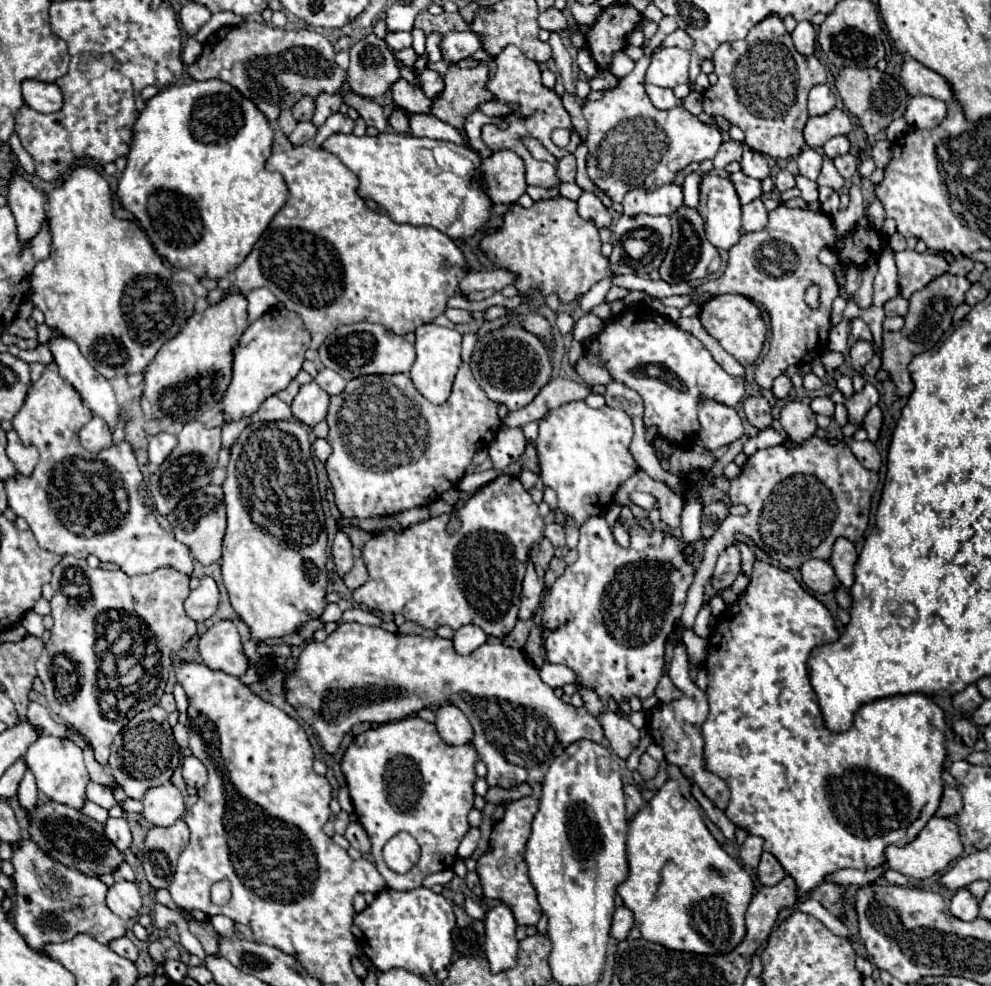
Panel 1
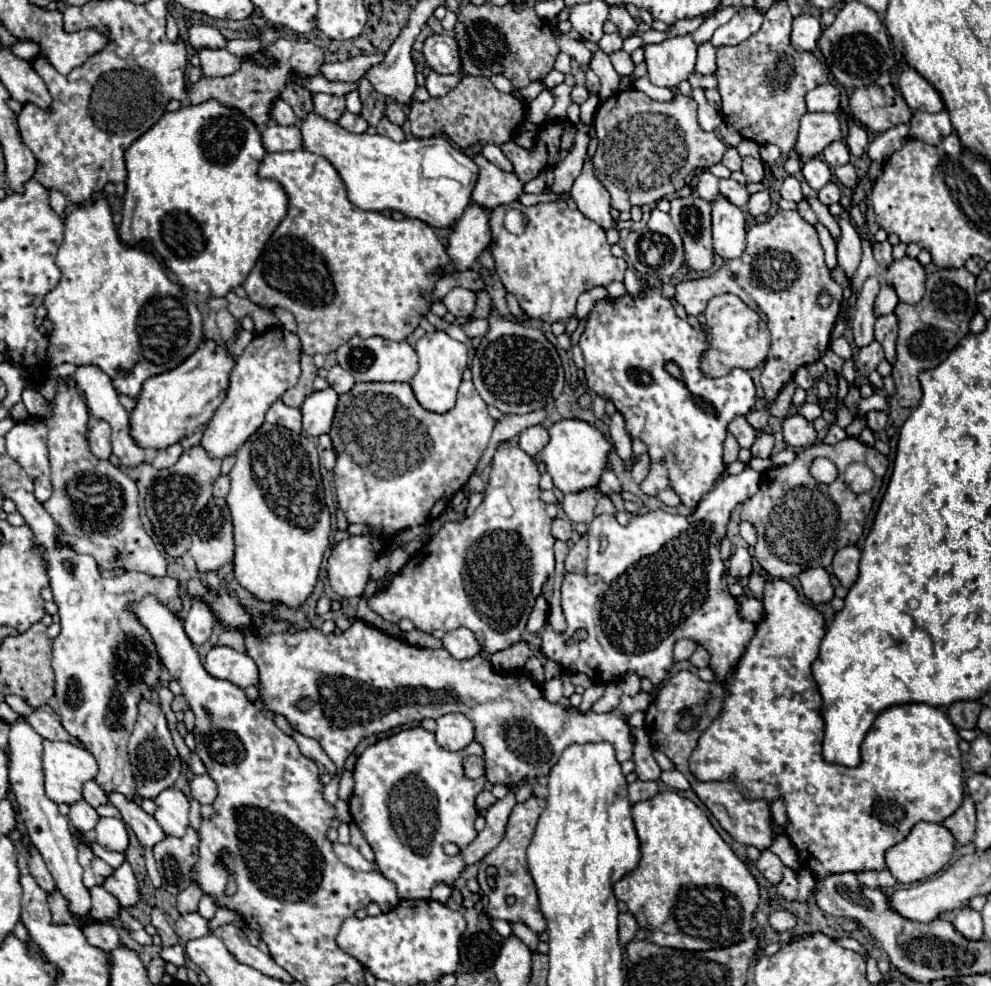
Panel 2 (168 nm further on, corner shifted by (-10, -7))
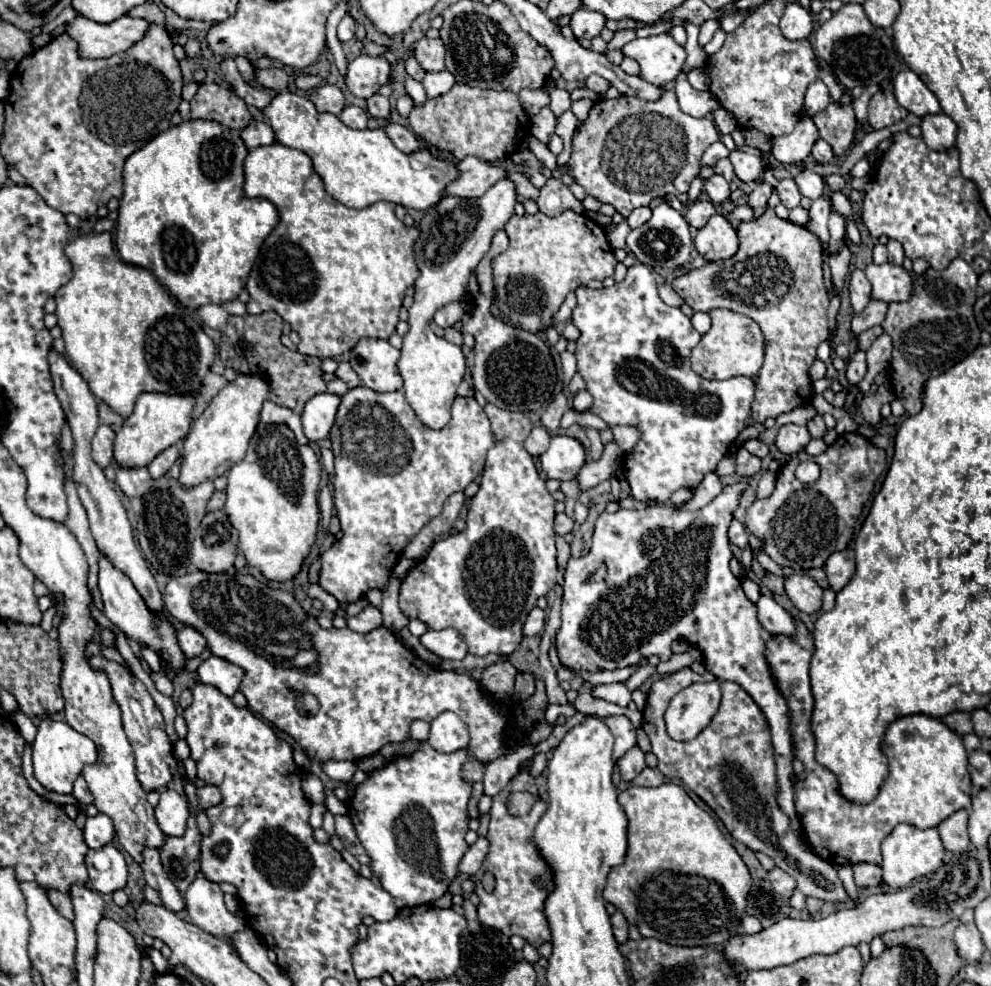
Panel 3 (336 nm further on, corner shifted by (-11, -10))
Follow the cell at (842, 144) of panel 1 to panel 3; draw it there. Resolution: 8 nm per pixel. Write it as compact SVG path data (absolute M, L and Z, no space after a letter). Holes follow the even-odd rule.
M818 140L812 148L812 156L818 164L830 164L834 160L834 154L832 154L832 146L828 146L824 140Z

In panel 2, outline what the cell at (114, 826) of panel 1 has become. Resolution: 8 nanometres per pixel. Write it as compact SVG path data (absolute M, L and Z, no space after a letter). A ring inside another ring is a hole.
M99 817L95 825L95 839L101 847L107 851L119 851L123 853L129 845L129 835L125 829L125 823L115 817Z

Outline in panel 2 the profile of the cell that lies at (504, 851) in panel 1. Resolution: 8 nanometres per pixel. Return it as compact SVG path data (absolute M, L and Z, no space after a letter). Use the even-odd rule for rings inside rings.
M531 795L525 803L517 803L507 819L507 827L505 827L505 835L503 835L501 843L497 845L497 849L493 849L487 857L481 859L479 875L477 875L481 889L489 897L487 917L503 919L507 923L525 923L535 933L543 933L547 929L547 925L545 925L545 917L539 909L539 899L537 899L537 889L535 889L533 877L527 869L527 847L531 843L531 835L535 831L537 819L543 809L545 809L545 799L539 799L535 795ZM487 867L497 869L495 887L489 887L489 883L487 883Z

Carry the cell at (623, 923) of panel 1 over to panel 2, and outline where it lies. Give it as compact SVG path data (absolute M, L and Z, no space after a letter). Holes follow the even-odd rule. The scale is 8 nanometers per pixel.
M619 913L619 943L621 947L625 947L637 931L637 921L631 913Z

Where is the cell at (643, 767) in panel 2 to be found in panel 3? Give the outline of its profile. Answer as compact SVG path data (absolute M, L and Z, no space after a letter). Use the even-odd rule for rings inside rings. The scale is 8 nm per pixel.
M634 746L630 752L626 752L624 758L620 758L616 762L620 774L622 774L622 780L624 782L630 782L636 778L636 774L640 774L640 770L644 770L646 766L646 758L644 758L644 752L640 750L640 746Z

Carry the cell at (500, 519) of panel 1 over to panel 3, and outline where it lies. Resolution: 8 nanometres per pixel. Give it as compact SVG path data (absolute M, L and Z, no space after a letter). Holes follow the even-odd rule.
M486 404L484 412L488 414L490 422L492 422L492 434L496 438L496 444L488 450L488 456L486 456L486 466L484 466L484 472L482 472L482 482L480 482L480 490L476 492L476 496L472 498L470 502L470 510L468 510L468 516L466 516L466 530L464 532L454 532L450 536L444 536L440 538L432 548L430 552L426 554L426 558L422 558L408 574L406 578L402 580L402 586L400 586L400 596L398 596L398 604L400 604L400 610L404 616L408 618L414 618L414 620L420 620L424 622L428 628L432 630L444 630L444 628L456 628L458 632L464 634L466 638L466 644L468 644L468 652L474 654L474 656L486 656L486 654L498 654L500 658L508 658L508 654L512 654L518 644L522 642L522 626L524 626L524 618L530 614L530 610L536 606L536 600L540 596L546 596L548 590L554 588L556 584L556 546L554 546L554 498L550 496L550 492L546 490L544 486L544 480L540 478L536 466L534 466L534 460L532 456L528 454L528 450L524 448L524 440L528 438L530 430L532 430L532 424L530 420L522 414L522 412L510 412L510 410L500 410L496 408L494 404Z

